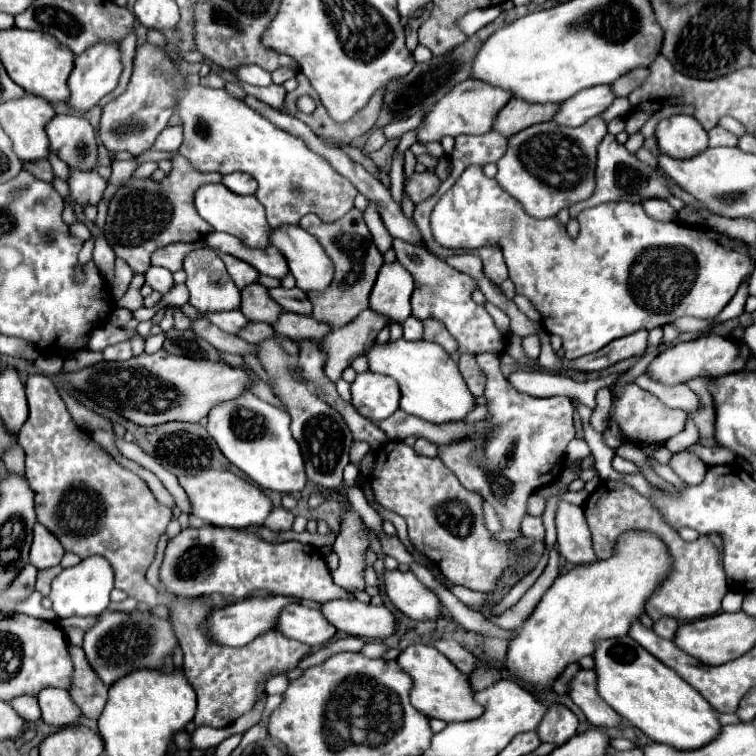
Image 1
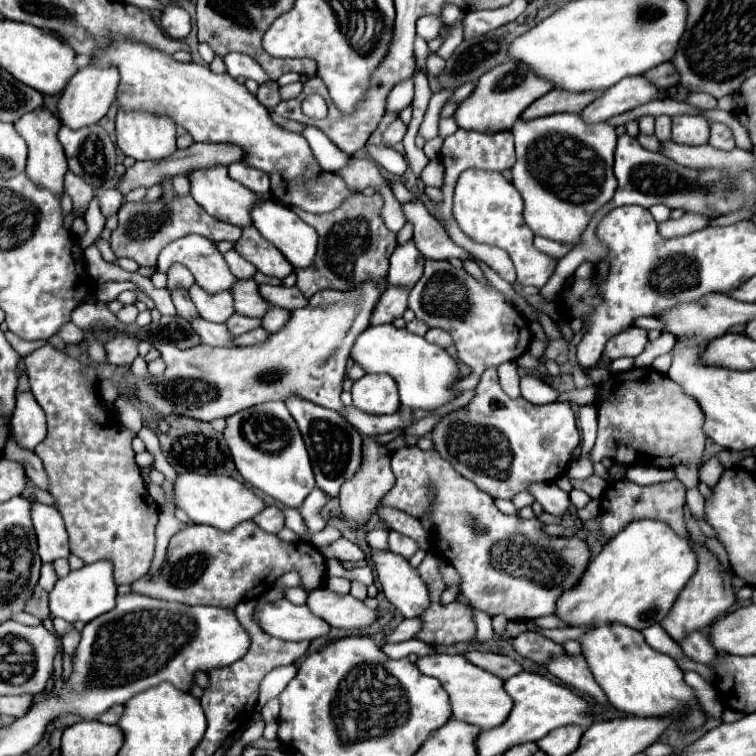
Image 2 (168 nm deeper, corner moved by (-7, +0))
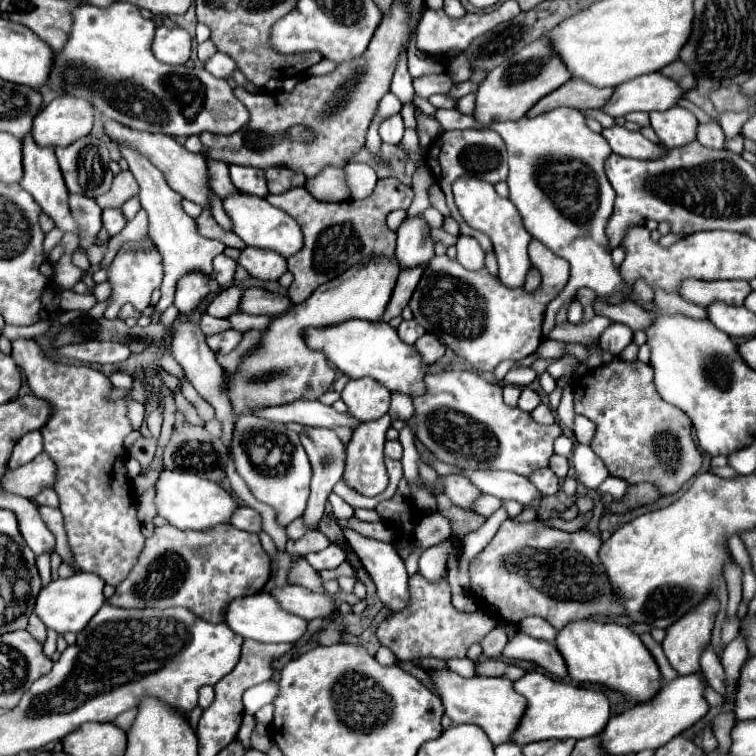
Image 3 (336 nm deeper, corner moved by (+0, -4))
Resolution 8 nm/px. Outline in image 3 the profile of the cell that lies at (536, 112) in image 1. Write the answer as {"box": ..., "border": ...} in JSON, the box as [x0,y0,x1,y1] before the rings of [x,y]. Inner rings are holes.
{"box":[526,80,612,118],"border":[[[568,80],[558,90],[544,96],[542,100],[538,100],[526,116],[534,118],[542,112],[560,108],[560,106],[568,106],[568,108],[576,108],[576,110],[600,108],[608,102],[610,96],[612,96],[612,88],[596,88],[596,86],[582,82],[582,80]]]}

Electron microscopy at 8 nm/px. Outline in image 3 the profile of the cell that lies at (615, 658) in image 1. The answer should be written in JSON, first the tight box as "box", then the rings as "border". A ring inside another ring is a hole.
{"box":[556,620,662,704],"border":[[[576,620],[558,632],[556,648],[564,656],[570,678],[576,684],[602,684],[604,688],[622,694],[628,702],[634,704],[644,704],[660,692],[662,676],[654,656],[642,644],[642,640],[626,626]]]}

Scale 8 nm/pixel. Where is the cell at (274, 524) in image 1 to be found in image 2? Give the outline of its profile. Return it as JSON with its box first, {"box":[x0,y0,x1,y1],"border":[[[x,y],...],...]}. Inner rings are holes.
{"box":[253,506,283,534],"border":[[[267,506],[253,518],[253,522],[269,534],[277,534],[283,528],[283,514],[275,506]]]}

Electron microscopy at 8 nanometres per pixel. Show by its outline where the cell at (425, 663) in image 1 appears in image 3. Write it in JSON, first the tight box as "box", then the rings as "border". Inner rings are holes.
{"box":[428,670,526,746],"border":[[[428,670],[428,676],[440,696],[446,716],[454,724],[476,724],[480,726],[494,746],[504,744],[510,740],[512,732],[516,730],[520,716],[526,708],[526,698],[512,690],[512,682],[508,678],[486,678],[486,676],[472,676],[464,678],[450,670]]]}

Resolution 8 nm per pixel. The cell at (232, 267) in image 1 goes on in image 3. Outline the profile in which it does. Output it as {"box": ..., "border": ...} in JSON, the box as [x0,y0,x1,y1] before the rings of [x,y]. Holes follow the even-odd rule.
{"box":[214,254,236,286],"border":[[[218,254],[214,258],[214,278],[220,286],[228,286],[234,280],[234,272],[236,272],[236,260]]]}

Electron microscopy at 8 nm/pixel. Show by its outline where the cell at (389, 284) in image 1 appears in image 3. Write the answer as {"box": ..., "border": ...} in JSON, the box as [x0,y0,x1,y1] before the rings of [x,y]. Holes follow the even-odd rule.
{"box":[394,218,434,270],"border":[[[406,218],[398,228],[394,260],[402,270],[426,266],[434,258],[434,242],[428,234],[430,226],[420,218]]]}

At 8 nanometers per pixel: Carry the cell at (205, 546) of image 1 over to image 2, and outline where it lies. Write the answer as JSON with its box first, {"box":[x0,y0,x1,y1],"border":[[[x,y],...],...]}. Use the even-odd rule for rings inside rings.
{"box":[131,520,325,610],"border":[[[251,520],[241,522],[229,532],[189,524],[171,538],[167,558],[159,572],[139,578],[131,584],[131,590],[157,600],[235,610],[239,602],[257,600],[267,594],[275,580],[291,570],[301,574],[305,590],[315,590],[325,584],[325,558],[309,542],[283,542],[275,534],[259,530],[259,526],[255,526]]]}

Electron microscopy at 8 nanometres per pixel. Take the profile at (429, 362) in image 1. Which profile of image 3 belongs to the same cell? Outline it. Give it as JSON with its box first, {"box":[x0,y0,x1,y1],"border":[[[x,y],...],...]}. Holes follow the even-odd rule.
{"box":[306,320,426,398],"border":[[[348,320],[338,326],[322,328],[322,330],[308,330],[306,334],[308,346],[314,350],[322,350],[334,366],[338,366],[348,378],[362,378],[370,376],[384,384],[390,392],[400,392],[410,398],[420,396],[426,376],[426,364],[422,362],[420,354],[416,354],[414,346],[402,342],[396,330],[386,322],[366,322],[366,320]]]}

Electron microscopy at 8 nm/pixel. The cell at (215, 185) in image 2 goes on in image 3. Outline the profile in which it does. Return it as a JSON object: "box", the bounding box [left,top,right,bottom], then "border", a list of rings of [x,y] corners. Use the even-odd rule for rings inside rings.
{"box":[104,122,210,208],"border":[[[106,122],[104,124],[106,134],[116,140],[116,142],[128,142],[134,150],[138,150],[140,154],[144,154],[156,168],[162,170],[166,182],[170,184],[172,190],[176,190],[178,194],[182,194],[182,198],[202,206],[202,208],[210,208],[210,178],[208,178],[208,164],[204,160],[202,154],[192,154],[188,152],[182,144],[178,144],[172,136],[166,134],[152,134],[152,132],[138,132],[132,130],[128,126],[120,126],[118,122]]]}

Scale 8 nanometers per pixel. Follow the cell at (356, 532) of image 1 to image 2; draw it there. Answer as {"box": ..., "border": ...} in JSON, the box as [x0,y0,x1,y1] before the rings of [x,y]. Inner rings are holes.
{"box":[339,438,395,528],"border":[[[363,438],[363,460],[361,460],[361,466],[359,470],[343,482],[341,486],[341,494],[339,494],[339,500],[341,500],[341,510],[345,514],[345,520],[351,528],[361,528],[367,524],[371,512],[375,512],[379,500],[395,486],[395,476],[391,472],[391,452],[387,450],[387,446],[383,444],[377,444],[375,438]]]}

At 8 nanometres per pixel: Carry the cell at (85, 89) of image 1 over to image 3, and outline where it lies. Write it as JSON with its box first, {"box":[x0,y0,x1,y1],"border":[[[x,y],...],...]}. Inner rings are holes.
{"box":[32,94,94,146],"border":[[[62,94],[38,112],[32,136],[40,146],[68,146],[90,134],[94,124],[94,106],[86,98]]]}

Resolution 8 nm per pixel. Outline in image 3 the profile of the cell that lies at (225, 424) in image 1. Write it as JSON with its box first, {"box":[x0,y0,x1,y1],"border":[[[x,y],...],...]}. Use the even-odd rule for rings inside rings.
{"box":[230,414,312,526],"border":[[[256,414],[238,416],[230,442],[230,458],[250,492],[276,510],[276,520],[282,526],[288,526],[294,518],[304,514],[310,496],[312,470],[296,432],[280,422],[268,422]]]}

